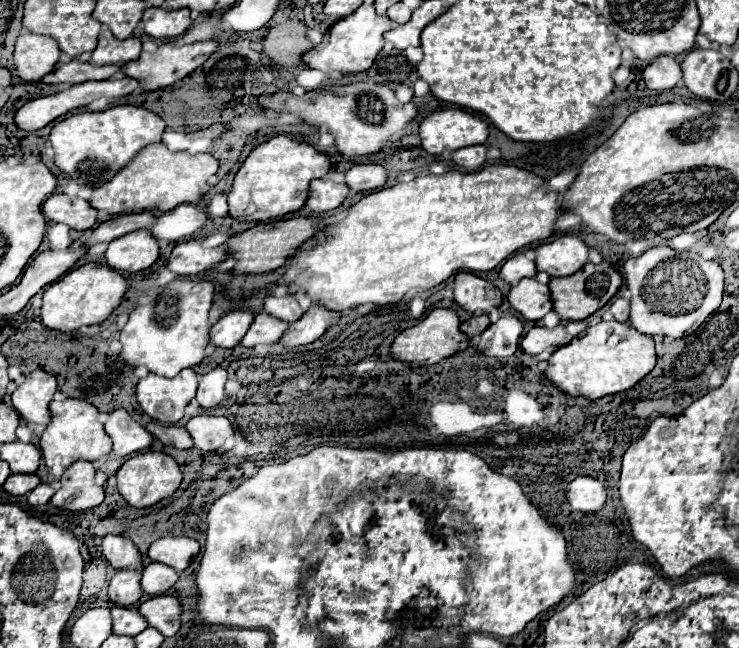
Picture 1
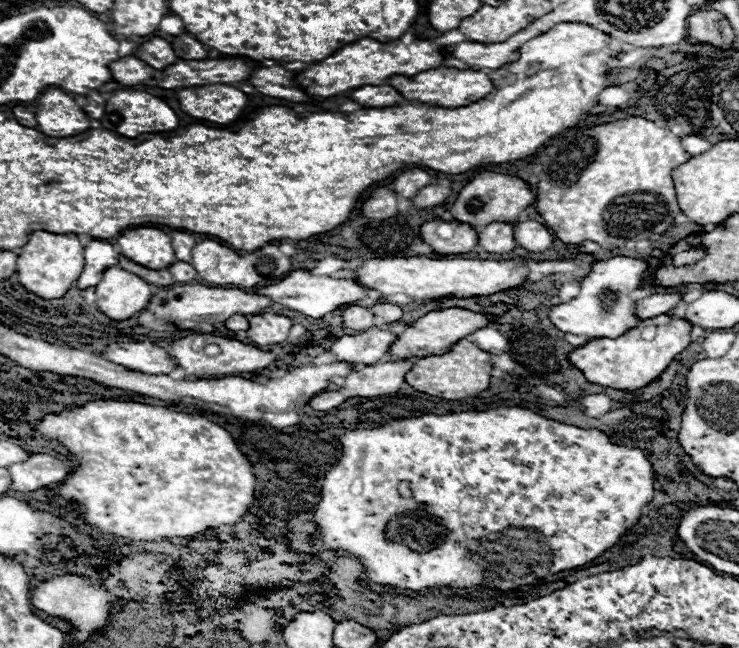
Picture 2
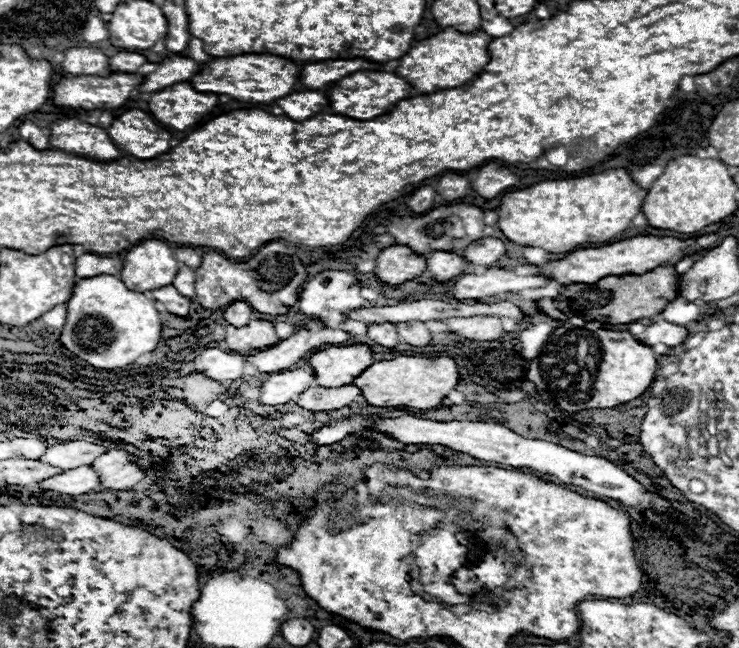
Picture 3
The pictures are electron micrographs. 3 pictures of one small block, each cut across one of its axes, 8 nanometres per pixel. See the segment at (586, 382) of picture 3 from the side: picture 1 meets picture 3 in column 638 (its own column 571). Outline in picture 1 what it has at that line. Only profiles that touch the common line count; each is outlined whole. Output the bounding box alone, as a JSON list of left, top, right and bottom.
[522,320,656,400]

